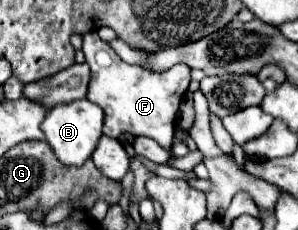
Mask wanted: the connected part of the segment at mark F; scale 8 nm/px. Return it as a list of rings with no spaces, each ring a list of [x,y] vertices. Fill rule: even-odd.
[[[95,30],[83,34],[83,52],[85,52],[85,62],[91,66],[87,100],[99,104],[105,112],[103,134],[111,138],[119,138],[125,132],[133,136],[147,136],[157,140],[171,154],[171,158],[177,158],[171,152],[171,146],[173,146],[173,132],[177,126],[179,106],[189,86],[189,66],[175,64],[171,70],[153,72],[143,66],[127,64],[107,42],[103,42],[97,36]]]

